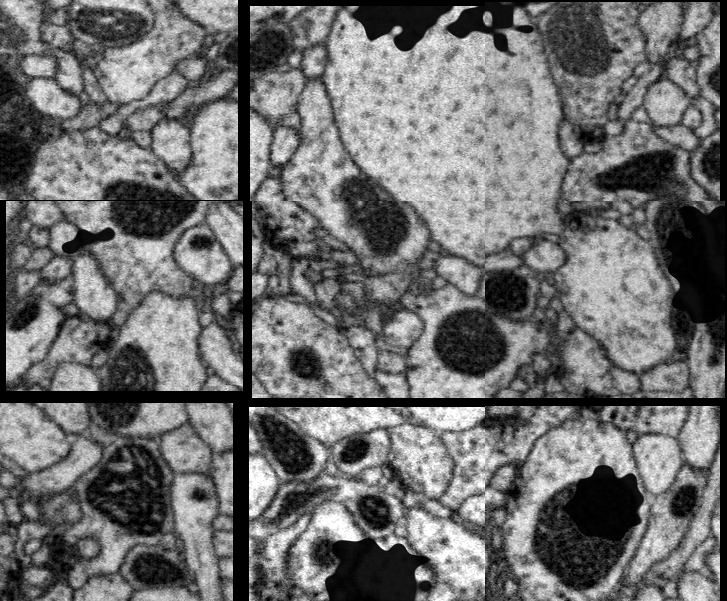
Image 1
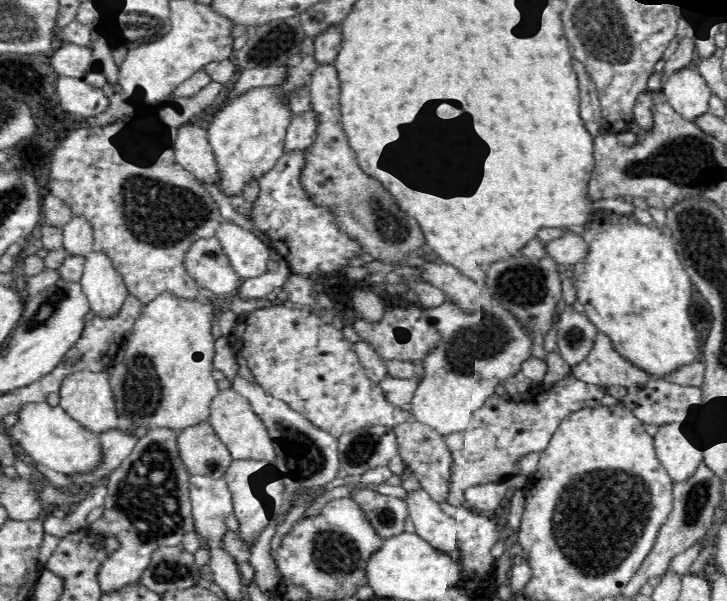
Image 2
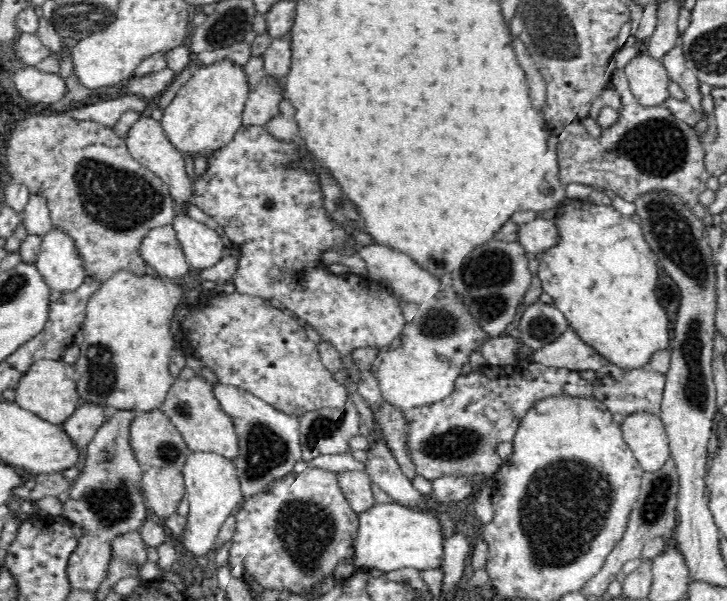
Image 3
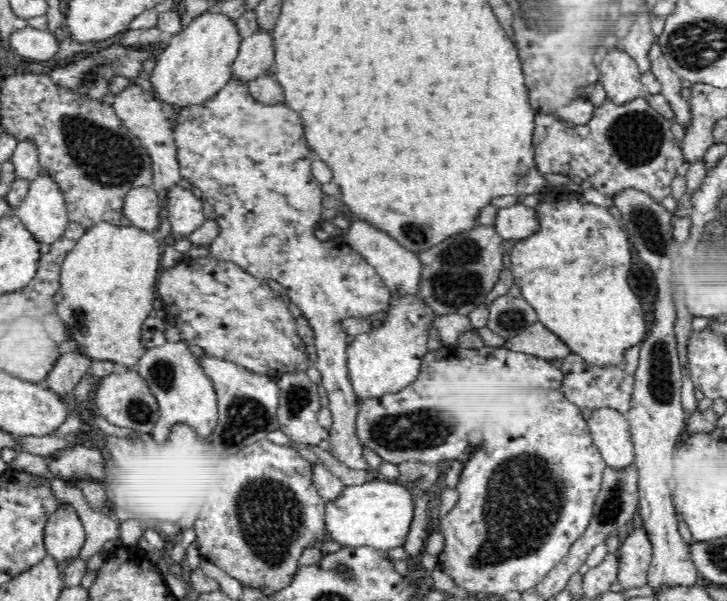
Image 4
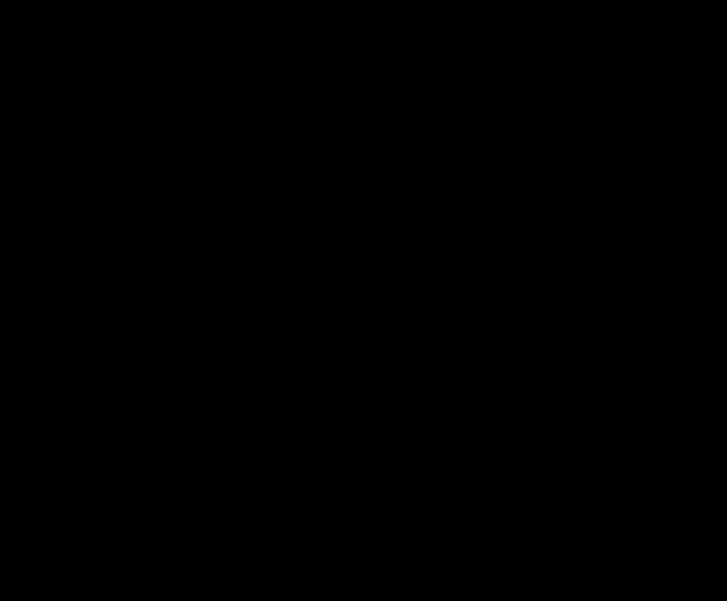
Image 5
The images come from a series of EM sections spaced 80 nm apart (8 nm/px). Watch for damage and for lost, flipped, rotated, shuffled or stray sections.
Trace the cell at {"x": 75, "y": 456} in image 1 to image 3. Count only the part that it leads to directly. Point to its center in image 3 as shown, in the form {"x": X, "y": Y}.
{"x": 82, "y": 426}

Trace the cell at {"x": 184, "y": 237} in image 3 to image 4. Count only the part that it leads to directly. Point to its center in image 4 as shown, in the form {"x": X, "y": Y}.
{"x": 185, "y": 210}

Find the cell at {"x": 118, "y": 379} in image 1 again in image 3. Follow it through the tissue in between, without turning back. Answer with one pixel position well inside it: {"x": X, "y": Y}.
{"x": 129, "y": 335}

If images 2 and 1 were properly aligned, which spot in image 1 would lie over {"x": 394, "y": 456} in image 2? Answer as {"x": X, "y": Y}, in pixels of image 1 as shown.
{"x": 394, "y": 463}

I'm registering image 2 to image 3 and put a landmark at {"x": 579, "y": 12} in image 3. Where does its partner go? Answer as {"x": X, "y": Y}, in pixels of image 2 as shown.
{"x": 636, "y": 19}

